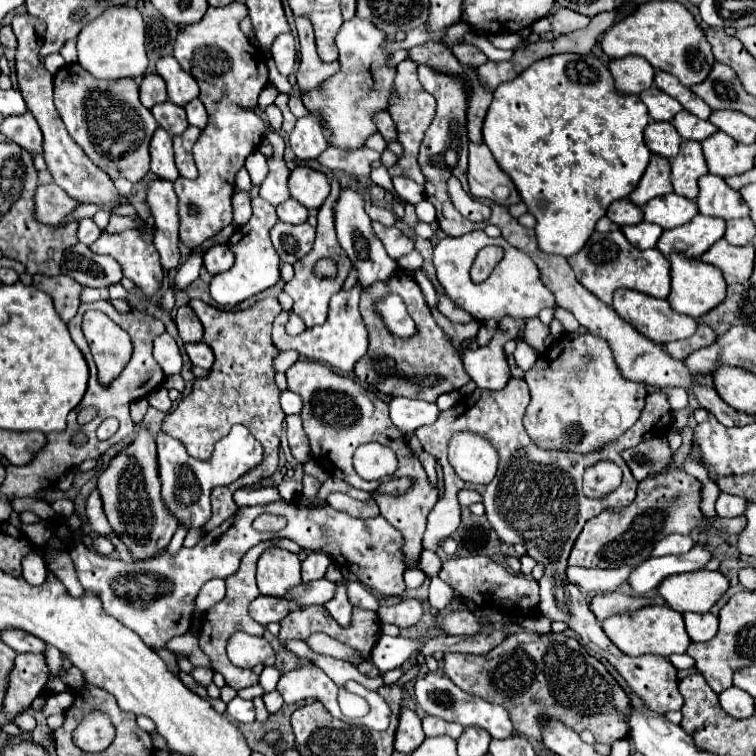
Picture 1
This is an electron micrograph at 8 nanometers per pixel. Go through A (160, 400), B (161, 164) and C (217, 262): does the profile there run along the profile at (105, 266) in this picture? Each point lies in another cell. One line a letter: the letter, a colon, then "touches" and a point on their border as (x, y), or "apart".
A: apart
B: apart
C: apart

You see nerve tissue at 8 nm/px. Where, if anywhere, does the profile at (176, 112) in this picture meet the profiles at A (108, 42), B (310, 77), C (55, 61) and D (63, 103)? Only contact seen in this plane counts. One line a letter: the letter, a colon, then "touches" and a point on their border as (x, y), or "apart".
A: apart
B: apart
C: apart
D: touches (154, 117)

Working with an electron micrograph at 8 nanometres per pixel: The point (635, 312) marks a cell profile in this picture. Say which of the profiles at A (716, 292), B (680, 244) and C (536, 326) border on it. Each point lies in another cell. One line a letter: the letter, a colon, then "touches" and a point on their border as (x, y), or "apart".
A: touches (680, 312)
B: apart
C: apart

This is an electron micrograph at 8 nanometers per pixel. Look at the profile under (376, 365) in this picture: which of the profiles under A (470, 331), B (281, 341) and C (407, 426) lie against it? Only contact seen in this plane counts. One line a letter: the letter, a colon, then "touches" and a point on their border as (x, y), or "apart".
A: touches (444, 333)
B: touches (366, 331)
C: touches (414, 398)

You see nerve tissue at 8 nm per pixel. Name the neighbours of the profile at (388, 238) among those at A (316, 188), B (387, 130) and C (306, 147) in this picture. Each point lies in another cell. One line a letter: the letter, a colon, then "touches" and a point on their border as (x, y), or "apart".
A: apart
B: apart
C: apart

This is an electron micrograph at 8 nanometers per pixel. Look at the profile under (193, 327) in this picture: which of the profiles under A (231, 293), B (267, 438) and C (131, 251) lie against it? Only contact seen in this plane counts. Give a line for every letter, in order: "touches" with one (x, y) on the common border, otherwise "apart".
A: apart
B: touches (199, 320)
C: apart

